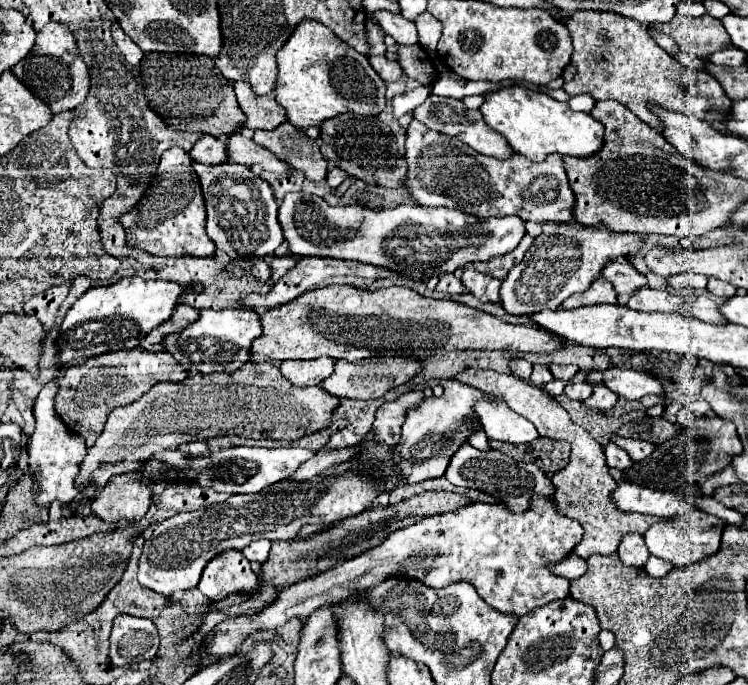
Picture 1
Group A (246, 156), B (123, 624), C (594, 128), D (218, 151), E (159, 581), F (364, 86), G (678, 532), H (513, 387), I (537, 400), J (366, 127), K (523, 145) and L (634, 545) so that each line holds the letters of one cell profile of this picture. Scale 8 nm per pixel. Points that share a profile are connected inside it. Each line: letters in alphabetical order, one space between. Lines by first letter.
A
B
C K
D
E
F
G
H I
J
L

